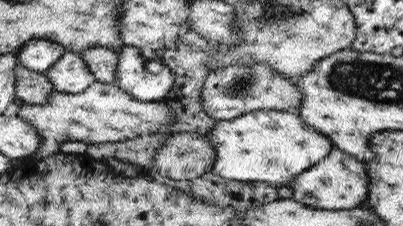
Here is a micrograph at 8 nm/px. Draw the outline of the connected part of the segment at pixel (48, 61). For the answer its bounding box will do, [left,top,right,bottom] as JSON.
[18,39,66,73]

